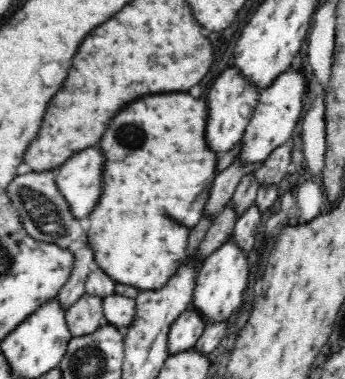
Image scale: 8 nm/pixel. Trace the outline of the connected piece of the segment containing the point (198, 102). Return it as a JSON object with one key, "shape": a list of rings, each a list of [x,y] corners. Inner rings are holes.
{"shape":[[[157,94],[157,96],[143,96],[139,100],[133,100],[131,104],[127,104],[125,108],[121,108],[121,112],[117,112],[117,116],[113,116],[113,120],[109,122],[109,128],[105,130],[101,142],[99,142],[99,148],[101,152],[105,154],[105,166],[103,166],[103,192],[101,192],[101,200],[97,204],[97,208],[93,210],[93,214],[89,216],[89,230],[87,230],[87,244],[91,246],[93,254],[95,254],[95,260],[97,264],[113,278],[121,284],[127,284],[135,286],[140,290],[149,290],[149,289],[159,289],[166,282],[169,282],[169,279],[177,272],[181,260],[185,258],[186,251],[189,244],[189,228],[185,226],[195,226],[202,217],[204,216],[204,208],[207,204],[207,199],[209,198],[210,190],[212,187],[212,182],[215,180],[215,168],[217,166],[217,155],[213,154],[211,150],[207,150],[203,144],[205,142],[205,124],[207,124],[207,104],[205,100],[201,98],[193,98],[191,94]],[[129,196],[135,196],[139,198],[139,202],[147,202],[147,204],[153,204],[153,206],[159,206],[163,208],[169,216],[161,216],[161,214],[139,214],[135,212],[135,208],[129,208]]]}

